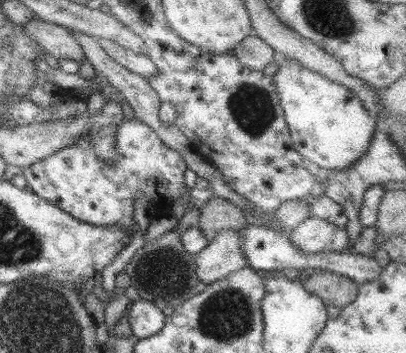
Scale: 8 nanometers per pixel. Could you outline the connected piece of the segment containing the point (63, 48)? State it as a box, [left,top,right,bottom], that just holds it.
[22,19,86,64]

